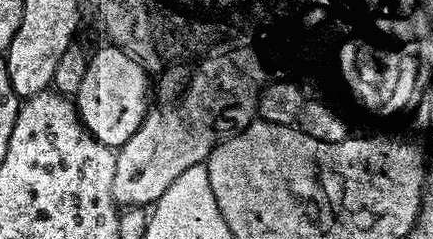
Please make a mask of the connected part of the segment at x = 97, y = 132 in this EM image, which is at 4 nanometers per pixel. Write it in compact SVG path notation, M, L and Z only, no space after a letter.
M101 45L97 52L89 55L87 73L83 73L83 85L79 85L75 96L77 117L82 127L97 142L111 148L119 148L139 129L151 110L151 81L145 72L146 64L112 45Z

